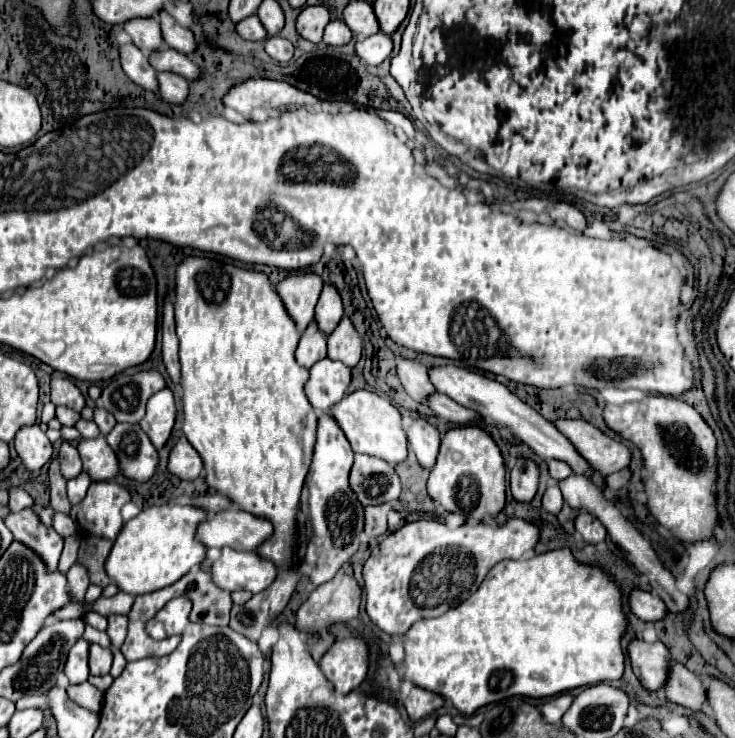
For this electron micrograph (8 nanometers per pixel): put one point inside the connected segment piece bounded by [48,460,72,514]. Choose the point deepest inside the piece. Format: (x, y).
(58, 501)

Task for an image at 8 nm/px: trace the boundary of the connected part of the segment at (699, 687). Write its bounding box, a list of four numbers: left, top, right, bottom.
[664,662,706,714]

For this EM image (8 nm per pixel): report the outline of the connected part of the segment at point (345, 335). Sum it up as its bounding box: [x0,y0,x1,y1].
[328,316,362,368]

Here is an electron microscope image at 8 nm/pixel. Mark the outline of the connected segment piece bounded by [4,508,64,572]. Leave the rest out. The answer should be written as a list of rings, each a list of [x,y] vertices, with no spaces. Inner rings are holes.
[[[26,508],[18,514],[10,512],[4,522],[10,528],[10,532],[14,534],[14,540],[22,542],[32,552],[40,554],[40,560],[46,562],[44,566],[48,568],[48,572],[56,570],[64,540],[54,528],[44,526],[32,508]]]

